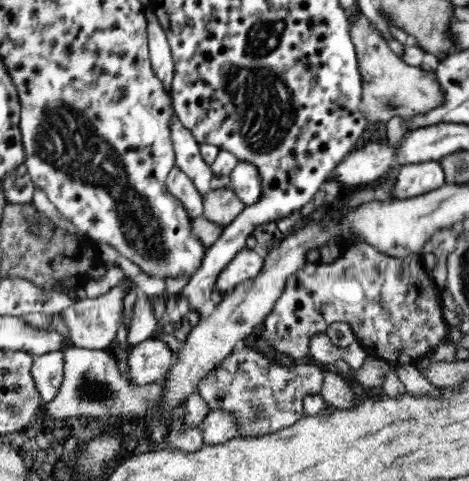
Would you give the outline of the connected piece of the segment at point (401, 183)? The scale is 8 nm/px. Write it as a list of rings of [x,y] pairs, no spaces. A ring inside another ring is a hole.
[[[419,161],[402,166],[397,175],[397,199],[429,193],[445,185],[445,170],[440,161]]]

